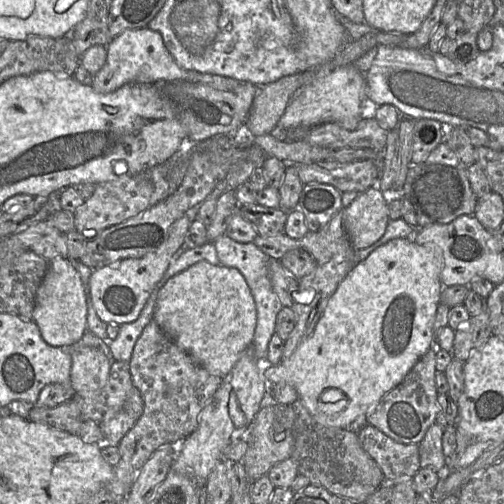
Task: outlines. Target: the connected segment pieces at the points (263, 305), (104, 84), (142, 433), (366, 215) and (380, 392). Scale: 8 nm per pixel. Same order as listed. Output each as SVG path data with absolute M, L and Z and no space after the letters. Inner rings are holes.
M226 234L218 237L213 244L221 264L227 267L238 269L244 276L251 290L255 301L257 315L256 329L251 347L256 359L266 358L269 341L275 333L277 315L283 308L283 305L281 304L277 294L273 290L269 278L268 261L270 257L261 249L259 249L253 242L236 242Z
M148 27L125 30L112 38L106 46L106 50L106 63L93 76L92 87L98 93L111 93L129 83L159 84L184 80L231 91L239 84L238 80L230 77L200 73L180 67L166 48L162 35Z
M152 319L135 343L129 362L132 384L143 398L143 413L119 443L120 460L106 489L127 497L140 470L164 444L186 439L198 426L198 416L213 397L223 378L211 375L180 349Z
M370 187L343 209L343 225L355 250L367 248L385 233L390 221L383 192Z
M396 238L379 246L365 260L355 265L341 281L336 291L329 298L326 308L313 332L302 342L294 354L288 359L281 361L278 365L273 365L264 371L263 376L266 382L273 384L285 382L293 386L298 393L298 399L301 400L302 404L307 408L317 423L323 426L337 427L358 433L367 425L366 417L368 410L373 409L386 393L399 385L418 360L434 346L434 321L440 303L440 294L443 289L440 279L442 268L443 252L434 243L417 244L412 238ZM331 388L339 389L344 393L345 399L347 399L347 406L338 414L326 415L319 410L319 398L326 389Z

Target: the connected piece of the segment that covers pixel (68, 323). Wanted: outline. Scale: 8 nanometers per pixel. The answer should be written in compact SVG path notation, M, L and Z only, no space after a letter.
M55 257L49 262L36 291L32 320L48 345L69 349L82 339L87 330L87 304L81 277L69 259Z

